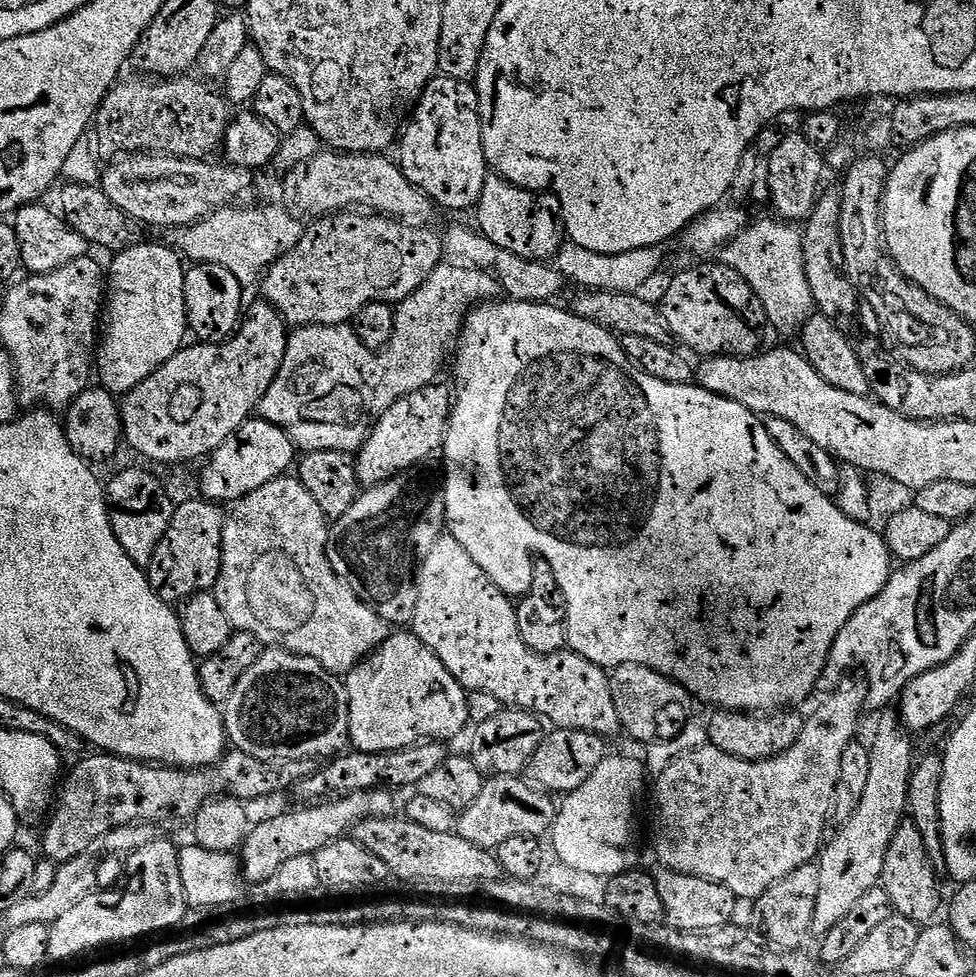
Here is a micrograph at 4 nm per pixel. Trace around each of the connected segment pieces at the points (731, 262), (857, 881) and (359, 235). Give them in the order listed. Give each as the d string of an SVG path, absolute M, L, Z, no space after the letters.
M782 220L751 223L718 254L719 263L734 269L758 294L765 319L780 332L797 333L813 315L815 304L810 294L804 266L803 235Z
M895 711L883 713L880 729L870 741L870 778L864 796L849 822L833 837L821 851L818 867L819 892L815 903L815 920L836 926L854 909L872 888L883 879L885 858L894 834L901 828L908 806L908 790L914 757L913 737L902 727Z
M349 210L341 212L335 216L325 216L316 218L305 227L304 236L298 242L298 246L294 246L294 250L290 250L286 255L277 260L262 277L262 289L264 288L263 299L271 304L277 312L280 313L283 323L292 324L296 328L311 328L318 324L348 324L355 321L358 310L362 310L362 306L366 306L370 302L382 302L383 304L399 305L401 300L405 300L410 294L414 294L414 290L418 290L418 286L422 286L422 282L426 282L426 278L435 268L439 268L446 256L446 249L441 233L436 233L434 229L428 228L432 226L413 226L408 222L391 219L387 216L379 214L357 214L355 211Z

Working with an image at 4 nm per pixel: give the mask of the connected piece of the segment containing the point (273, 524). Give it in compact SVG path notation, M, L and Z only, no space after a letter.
M285 474L279 476L274 482L254 490L254 494L245 496L233 508L236 509L230 512L230 515L224 521L220 576L216 579L214 589L218 606L222 606L222 610L226 610L226 618L230 618L233 629L236 632L254 633L260 640L261 645L284 648L286 651L299 656L314 658L327 672L332 672L341 678L347 677L349 672L353 672L360 665L361 660L367 660L388 639L390 625L381 616L374 614L374 610L370 610L370 606L366 606L366 602L362 602L358 598L358 594L354 594L354 590L350 590L350 586L346 586L346 582L342 582L342 578L338 578L338 574L334 574L334 566L330 566L330 558L328 557L330 521L325 516L322 506L318 506L318 502L314 502L314 498L310 498L306 486L302 486L295 475Z

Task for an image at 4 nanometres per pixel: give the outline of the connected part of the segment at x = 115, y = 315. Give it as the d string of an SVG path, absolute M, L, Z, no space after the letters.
M137 242L125 252L115 253L111 259L112 268L110 264L106 272L106 311L102 316L102 343L98 348L94 368L98 373L99 387L117 398L123 398L185 347L184 335L187 337L190 332L184 297L186 264L181 253L164 242Z

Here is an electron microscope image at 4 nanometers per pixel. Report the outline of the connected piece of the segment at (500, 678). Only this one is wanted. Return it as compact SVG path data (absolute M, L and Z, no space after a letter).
M450 534L440 535L438 542L430 546L430 554L426 554L420 564L418 610L410 628L469 693L481 692L484 696L493 696L500 703L497 705L535 712L541 720L557 729L588 731L603 738L610 738L621 731L618 710L614 710L609 673L571 650L549 656L540 656L530 650L526 642L522 642L522 634L518 630L516 604L501 588L494 586L494 582L490 582L486 570L482 570L482 566L466 554L462 542Z

